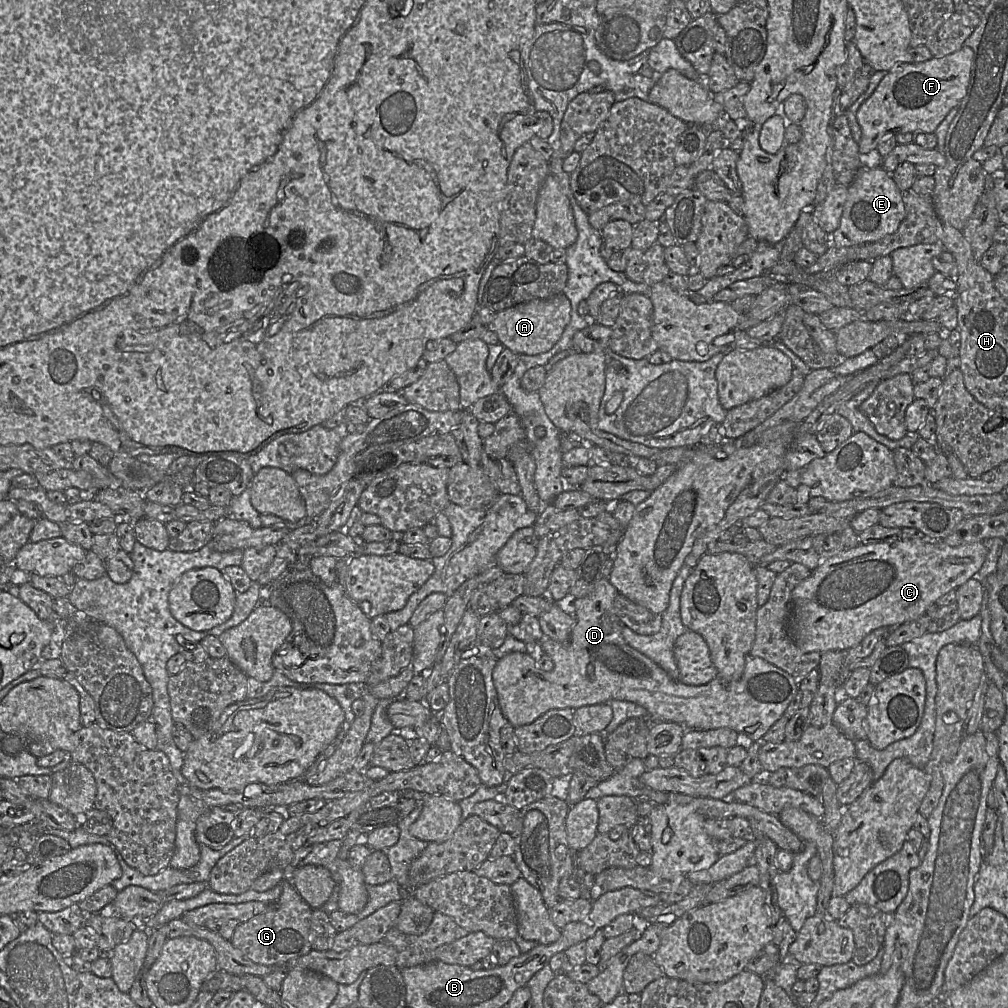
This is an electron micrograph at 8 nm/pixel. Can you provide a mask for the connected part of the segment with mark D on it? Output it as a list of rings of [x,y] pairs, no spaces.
[[[603,578],[591,594],[571,601],[570,610],[575,618],[575,624],[569,640],[557,642],[544,635],[536,644],[537,651],[547,654],[552,659],[554,663],[552,671],[538,668],[532,653],[512,652],[498,659],[493,669],[493,683],[500,709],[512,726],[530,724],[551,709],[576,709],[621,700],[644,707],[652,722],[675,722],[687,730],[730,728],[757,742],[761,741],[771,726],[783,716],[799,690],[798,682],[790,674],[761,658],[747,655],[743,674],[734,682],[724,683],[716,677],[707,684],[694,686],[674,680],[652,659],[625,641],[622,635],[622,627],[625,625],[616,615],[614,607],[614,599],[618,594],[618,590],[609,579]]]

